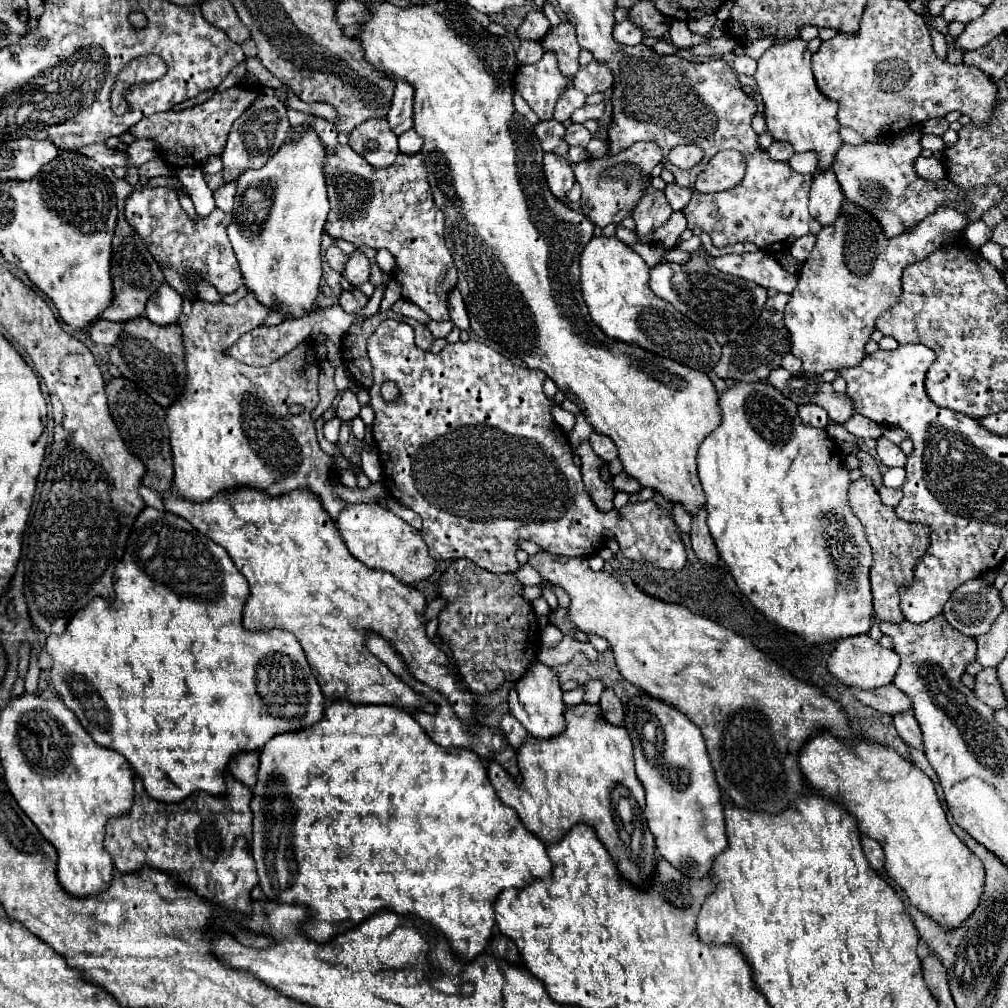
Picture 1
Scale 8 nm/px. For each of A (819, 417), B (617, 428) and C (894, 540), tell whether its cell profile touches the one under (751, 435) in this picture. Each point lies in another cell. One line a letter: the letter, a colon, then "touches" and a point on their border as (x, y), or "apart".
A: touches (805, 423)
B: touches (699, 447)
C: touches (869, 546)

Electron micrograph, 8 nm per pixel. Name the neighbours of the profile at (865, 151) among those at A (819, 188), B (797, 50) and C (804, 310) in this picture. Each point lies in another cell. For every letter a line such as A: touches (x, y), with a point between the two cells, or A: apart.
A: touches (839, 185)
B: touches (836, 155)
C: touches (918, 222)

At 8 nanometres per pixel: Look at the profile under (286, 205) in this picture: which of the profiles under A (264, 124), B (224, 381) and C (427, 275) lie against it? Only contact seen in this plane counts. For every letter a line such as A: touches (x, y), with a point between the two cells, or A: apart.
A: touches (265, 161)
B: touches (259, 301)
C: touches (326, 190)

